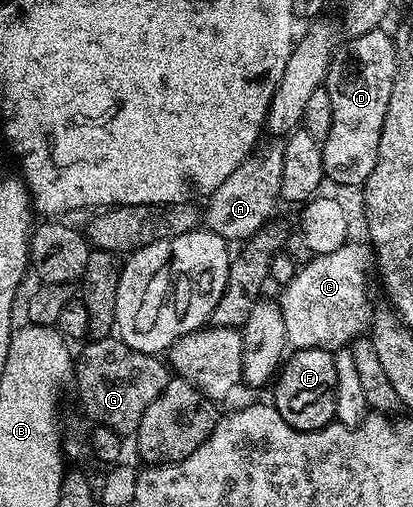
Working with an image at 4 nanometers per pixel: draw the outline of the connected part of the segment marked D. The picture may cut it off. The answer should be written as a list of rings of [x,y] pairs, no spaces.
[[[379,29],[353,36],[349,40],[351,43],[335,54],[330,62],[330,72],[326,74],[324,86],[332,97],[332,129],[328,129],[328,137],[321,140],[324,176],[329,182],[331,179],[342,187],[361,188],[376,165],[380,129],[384,129],[384,113],[388,113],[388,97],[392,97],[392,81],[396,73],[394,41],[384,32],[385,30]]]

